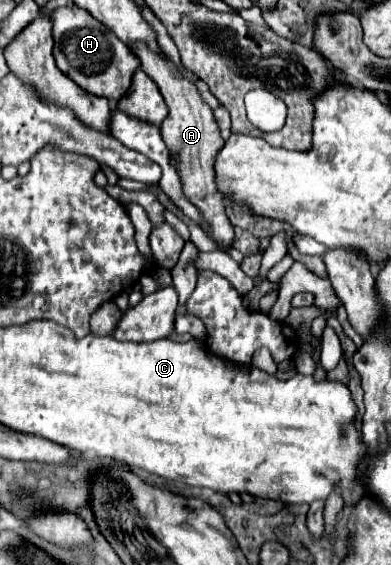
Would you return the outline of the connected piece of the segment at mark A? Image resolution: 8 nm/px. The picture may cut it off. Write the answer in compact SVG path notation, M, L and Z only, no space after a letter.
M137 47L137 57L141 59L143 71L157 83L157 87L169 107L169 115L161 123L161 135L163 135L165 145L169 147L169 161L179 175L183 195L189 199L189 203L193 203L201 211L203 219L209 223L209 227L211 227L209 237L217 243L219 251L229 251L233 247L235 231L225 213L225 199L221 199L223 195L217 191L215 169L213 169L215 157L219 155L225 141L219 135L217 123L213 119L213 111L201 99L195 85L191 81L187 81L181 75L181 71L167 57L165 57L165 63L161 63L161 59L157 59L157 55L153 55L153 51L149 51L145 47Z

